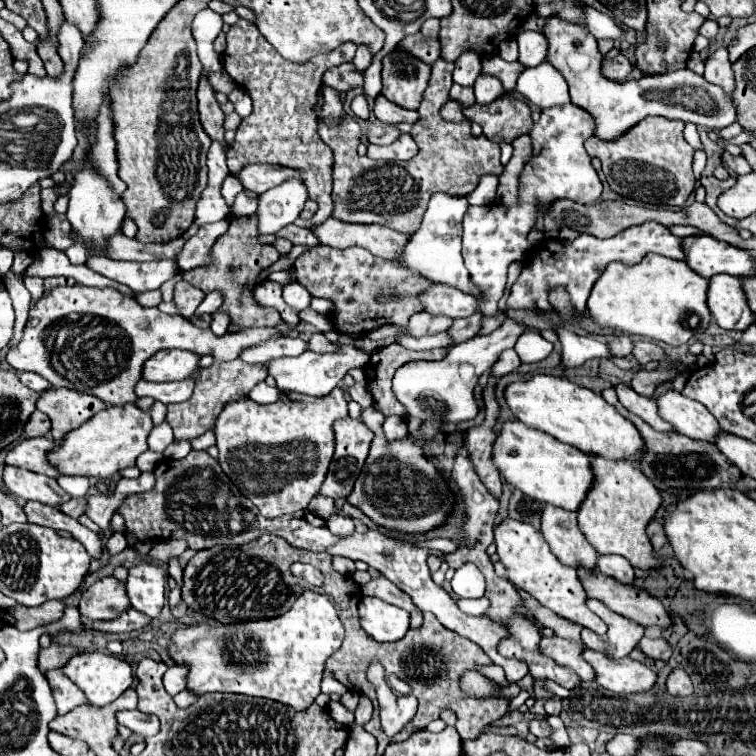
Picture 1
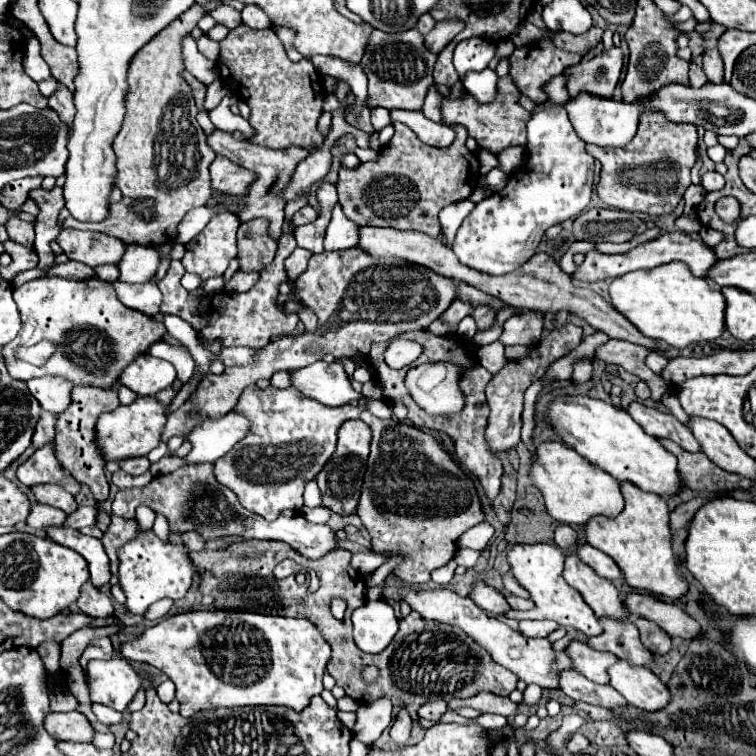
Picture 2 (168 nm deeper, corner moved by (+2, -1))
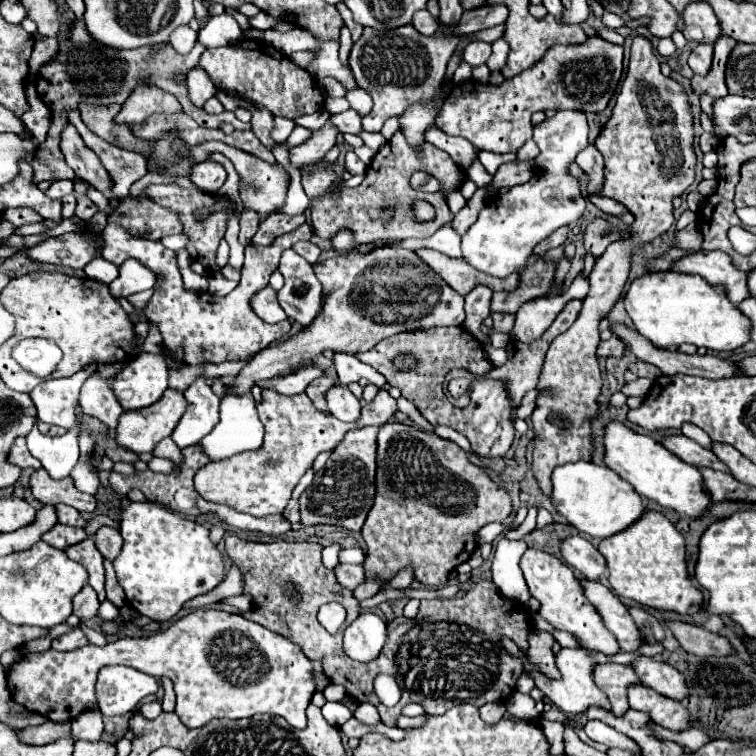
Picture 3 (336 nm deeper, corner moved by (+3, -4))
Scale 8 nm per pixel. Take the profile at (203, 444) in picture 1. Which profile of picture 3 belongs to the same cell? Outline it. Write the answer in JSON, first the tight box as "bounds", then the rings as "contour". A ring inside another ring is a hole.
{"bounds":[148,458,174,472],"contour":[[[152,458],[148,462],[148,468],[154,472],[172,472],[174,470],[174,462],[168,458]]]}

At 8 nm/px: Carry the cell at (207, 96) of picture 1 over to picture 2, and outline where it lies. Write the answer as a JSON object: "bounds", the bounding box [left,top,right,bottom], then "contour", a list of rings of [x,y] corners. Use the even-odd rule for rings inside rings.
{"bounds":[207,129,309,239],"contour":[[[219,129],[213,131],[213,135],[207,139],[207,143],[211,145],[211,149],[217,155],[223,155],[229,161],[233,161],[233,163],[237,163],[237,165],[241,165],[241,167],[245,167],[245,169],[249,169],[257,175],[257,179],[253,181],[253,187],[249,187],[249,191],[245,193],[247,205],[239,213],[239,221],[245,223],[249,219],[265,217],[265,219],[269,219],[269,233],[275,239],[279,239],[281,237],[281,225],[283,225],[283,219],[285,219],[285,213],[283,213],[285,199],[281,199],[281,191],[289,185],[297,163],[301,163],[309,155],[309,151],[305,151],[305,147],[287,147],[285,151],[275,151],[275,149],[269,149],[269,147],[255,145],[247,139],[233,139],[231,133],[225,133],[225,131],[219,131]]]}

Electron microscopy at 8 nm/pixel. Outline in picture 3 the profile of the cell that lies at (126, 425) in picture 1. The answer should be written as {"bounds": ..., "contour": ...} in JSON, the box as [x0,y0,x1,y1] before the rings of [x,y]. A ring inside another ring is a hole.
{"bounds":[116,388,184,454],"contour":[[[168,388],[164,392],[164,396],[160,398],[160,402],[140,408],[140,410],[124,410],[118,426],[116,426],[116,444],[132,450],[136,454],[144,454],[144,452],[152,452],[154,446],[172,434],[172,430],[176,428],[176,422],[180,420],[180,414],[184,414],[184,396],[182,392],[176,392],[172,388]]]}

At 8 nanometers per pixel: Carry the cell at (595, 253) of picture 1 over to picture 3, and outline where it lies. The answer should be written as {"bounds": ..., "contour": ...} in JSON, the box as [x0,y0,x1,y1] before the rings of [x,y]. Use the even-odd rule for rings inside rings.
{"bounds":[670,250,750,304],"contour":[[[718,250],[688,252],[680,260],[672,262],[670,270],[700,274],[710,286],[722,286],[732,304],[738,304],[750,296],[748,288],[746,288],[746,272],[736,270],[728,258],[728,254],[718,252]]]}

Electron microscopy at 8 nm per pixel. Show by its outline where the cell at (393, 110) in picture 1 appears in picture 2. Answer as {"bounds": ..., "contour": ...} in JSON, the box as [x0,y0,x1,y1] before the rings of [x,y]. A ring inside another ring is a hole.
{"bounds":[391,111,455,147],"contour":[[[391,111],[391,119],[405,123],[409,129],[415,131],[415,135],[433,147],[449,147],[455,139],[455,131],[443,123],[435,123],[427,119],[421,111]]]}

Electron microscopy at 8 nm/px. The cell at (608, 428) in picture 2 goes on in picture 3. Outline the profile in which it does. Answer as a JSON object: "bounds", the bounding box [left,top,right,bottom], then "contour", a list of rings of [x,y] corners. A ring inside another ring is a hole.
{"bounds":[604,420,712,518],"contour":[[[618,420],[608,422],[604,428],[604,464],[622,480],[630,482],[640,496],[660,504],[662,508],[672,508],[682,516],[700,518],[712,504],[710,494],[704,488],[702,474],[696,466],[682,462],[654,438],[638,434]]]}

